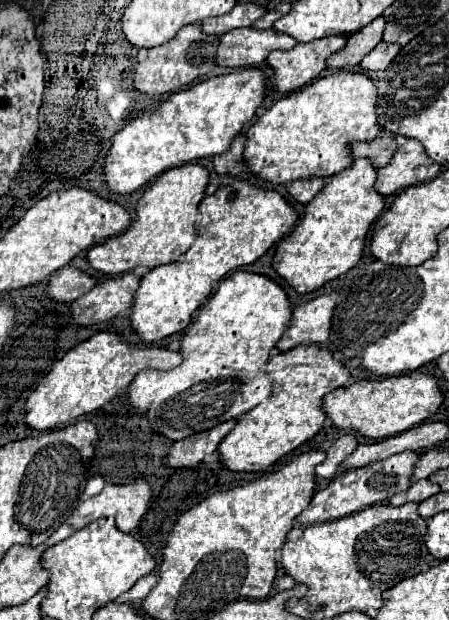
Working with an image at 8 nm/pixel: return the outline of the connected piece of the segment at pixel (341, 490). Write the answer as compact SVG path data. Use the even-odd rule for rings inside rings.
M402 451L388 459L374 461L364 467L346 469L344 473L336 475L332 483L328 483L324 489L316 491L312 497L312 503L296 517L298 525L312 525L312 523L324 523L328 519L340 519L346 515L352 515L354 511L362 511L374 503L388 501L394 493L406 491L412 485L412 473L416 463L420 461L420 453L416 451Z

